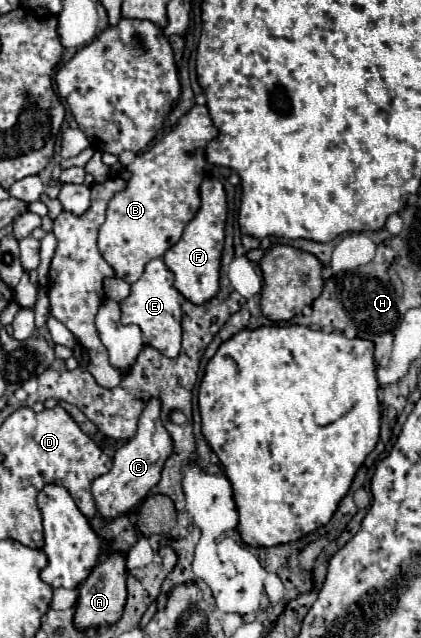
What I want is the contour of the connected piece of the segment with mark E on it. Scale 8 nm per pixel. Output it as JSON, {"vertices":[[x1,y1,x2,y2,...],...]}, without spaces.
{"vertices":[[161,258,147,264,143,276,131,284,131,294,119,302,121,322,137,324,143,332,145,344,153,346,169,358,177,358,181,350,181,294,173,286,173,274]]}

